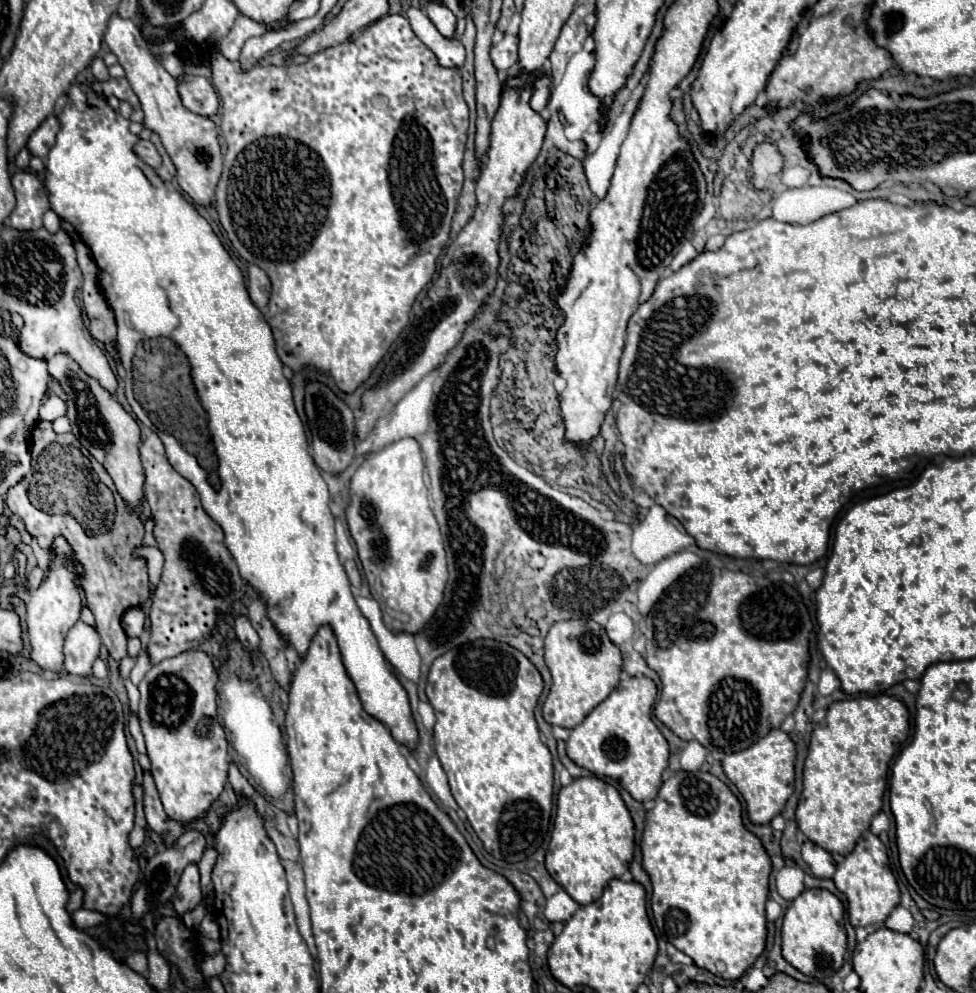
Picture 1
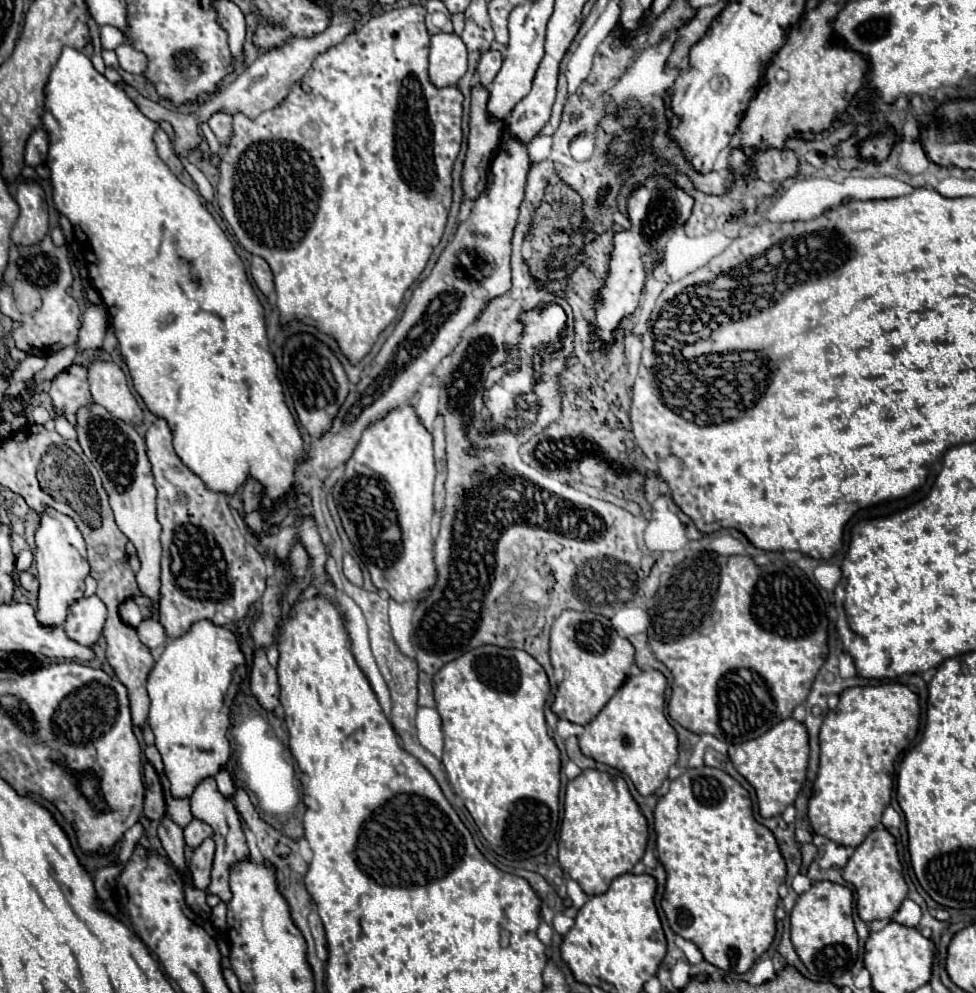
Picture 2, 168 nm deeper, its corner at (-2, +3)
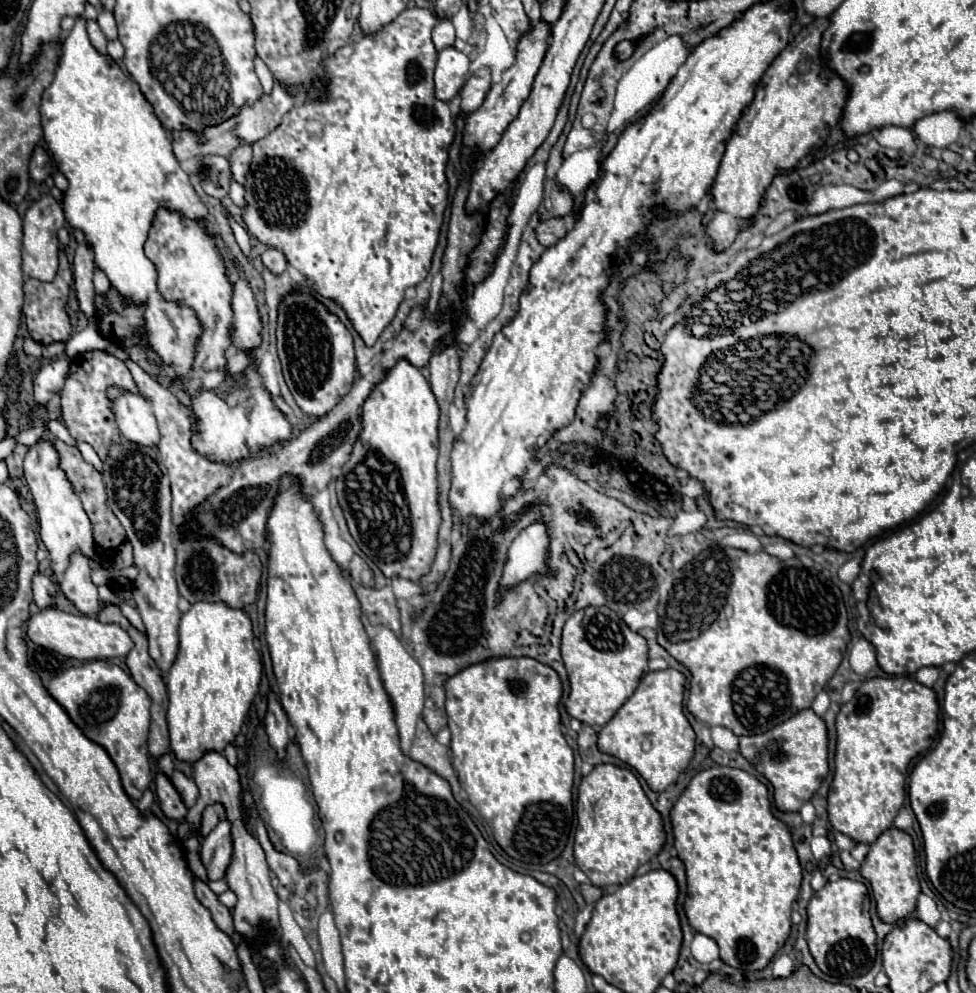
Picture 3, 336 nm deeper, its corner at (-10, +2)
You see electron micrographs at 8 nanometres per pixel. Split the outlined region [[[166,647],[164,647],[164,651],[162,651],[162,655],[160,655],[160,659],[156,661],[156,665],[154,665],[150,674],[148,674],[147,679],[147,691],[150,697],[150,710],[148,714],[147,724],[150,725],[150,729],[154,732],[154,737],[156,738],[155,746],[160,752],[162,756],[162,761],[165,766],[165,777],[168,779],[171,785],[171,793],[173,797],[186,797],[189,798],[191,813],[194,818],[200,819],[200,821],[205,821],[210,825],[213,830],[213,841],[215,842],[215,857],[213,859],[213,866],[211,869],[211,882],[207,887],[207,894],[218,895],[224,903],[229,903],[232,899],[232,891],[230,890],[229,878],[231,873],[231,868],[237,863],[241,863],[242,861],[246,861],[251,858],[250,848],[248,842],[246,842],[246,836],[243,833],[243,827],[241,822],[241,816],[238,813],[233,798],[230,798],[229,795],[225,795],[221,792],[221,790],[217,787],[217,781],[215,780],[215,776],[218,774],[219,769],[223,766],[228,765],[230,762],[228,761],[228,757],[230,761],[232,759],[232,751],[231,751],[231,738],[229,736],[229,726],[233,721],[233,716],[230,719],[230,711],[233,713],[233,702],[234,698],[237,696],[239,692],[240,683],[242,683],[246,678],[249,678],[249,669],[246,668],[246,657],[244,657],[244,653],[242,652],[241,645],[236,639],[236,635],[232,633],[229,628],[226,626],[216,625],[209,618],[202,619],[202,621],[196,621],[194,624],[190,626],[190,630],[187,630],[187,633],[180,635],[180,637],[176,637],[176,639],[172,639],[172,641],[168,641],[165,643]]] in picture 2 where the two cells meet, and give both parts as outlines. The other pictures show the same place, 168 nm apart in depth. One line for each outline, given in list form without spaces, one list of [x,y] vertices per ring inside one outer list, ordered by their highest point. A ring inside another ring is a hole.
[[[209,618],[202,619],[202,621],[196,621],[190,626],[190,630],[187,630],[187,633],[172,639],[165,643],[164,651],[160,655],[160,659],[156,661],[150,674],[148,674],[147,679],[147,691],[150,697],[150,710],[148,714],[147,724],[150,725],[150,729],[154,732],[154,737],[156,738],[155,746],[162,756],[162,761],[165,766],[165,777],[168,779],[171,785],[171,793],[173,797],[186,797],[189,798],[195,786],[198,785],[203,778],[206,777],[215,777],[218,774],[219,769],[223,766],[228,765],[228,757],[230,761],[232,759],[231,751],[231,738],[229,736],[229,726],[233,721],[233,716],[230,719],[230,711],[233,713],[233,702],[234,698],[239,692],[240,683],[242,683],[246,678],[249,678],[249,669],[246,668],[246,657],[242,652],[241,645],[236,639],[236,635],[232,633],[229,628],[226,626],[216,625]]]
[[[206,777],[195,786],[189,797],[190,809],[194,818],[205,821],[213,830],[213,841],[215,842],[215,857],[211,869],[211,882],[207,887],[207,894],[218,895],[224,903],[232,899],[229,878],[231,868],[237,863],[251,858],[250,848],[243,833],[241,816],[238,813],[233,798],[225,795],[217,787],[215,777]]]

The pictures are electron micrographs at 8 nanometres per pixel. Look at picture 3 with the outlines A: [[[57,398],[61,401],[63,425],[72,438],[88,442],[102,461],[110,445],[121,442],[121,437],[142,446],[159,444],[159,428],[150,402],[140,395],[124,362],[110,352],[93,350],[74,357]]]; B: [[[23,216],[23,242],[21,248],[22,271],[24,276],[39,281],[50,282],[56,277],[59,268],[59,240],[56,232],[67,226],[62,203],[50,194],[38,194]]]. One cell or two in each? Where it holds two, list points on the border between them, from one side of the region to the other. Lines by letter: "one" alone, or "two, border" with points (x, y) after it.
A: two, border (138, 393), (120, 388), (115, 384), (112, 384), (106, 390), (114, 421), (121, 436)
B: one

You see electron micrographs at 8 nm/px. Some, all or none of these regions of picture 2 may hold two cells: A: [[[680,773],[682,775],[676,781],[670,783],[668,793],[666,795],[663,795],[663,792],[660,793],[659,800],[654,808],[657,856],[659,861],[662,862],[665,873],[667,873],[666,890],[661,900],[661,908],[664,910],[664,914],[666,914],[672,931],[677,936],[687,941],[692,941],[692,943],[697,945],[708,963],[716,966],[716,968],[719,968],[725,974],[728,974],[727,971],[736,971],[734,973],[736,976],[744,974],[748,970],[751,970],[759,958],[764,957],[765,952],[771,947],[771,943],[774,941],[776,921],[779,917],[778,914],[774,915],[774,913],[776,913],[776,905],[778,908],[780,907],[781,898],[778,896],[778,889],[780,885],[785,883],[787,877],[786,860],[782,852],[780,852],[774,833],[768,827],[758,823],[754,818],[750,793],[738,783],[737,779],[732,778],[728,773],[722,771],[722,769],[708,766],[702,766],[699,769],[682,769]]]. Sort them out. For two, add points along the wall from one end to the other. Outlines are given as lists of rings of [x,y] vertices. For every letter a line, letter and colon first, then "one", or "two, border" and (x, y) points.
A: one

